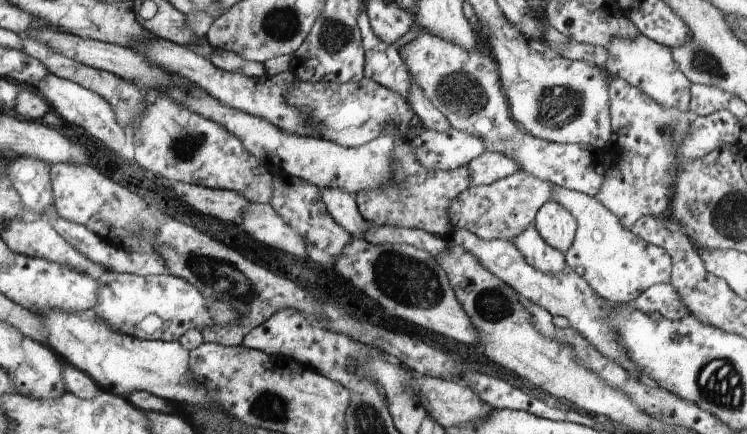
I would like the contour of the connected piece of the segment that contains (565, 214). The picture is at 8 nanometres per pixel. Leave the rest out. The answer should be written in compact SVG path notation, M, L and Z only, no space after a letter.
M552 200L542 205L534 219L534 226L552 248L566 254L575 242L578 221L564 205Z

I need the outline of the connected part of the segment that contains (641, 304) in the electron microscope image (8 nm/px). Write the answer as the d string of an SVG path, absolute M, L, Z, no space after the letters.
M671 283L648 288L633 302L634 308L643 313L658 313L668 320L680 320L687 315L683 297Z

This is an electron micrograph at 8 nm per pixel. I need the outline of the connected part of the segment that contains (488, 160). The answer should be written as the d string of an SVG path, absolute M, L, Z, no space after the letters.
M484 152L477 156L468 165L470 182L474 186L492 184L502 180L519 170L513 158L508 158L498 152Z

